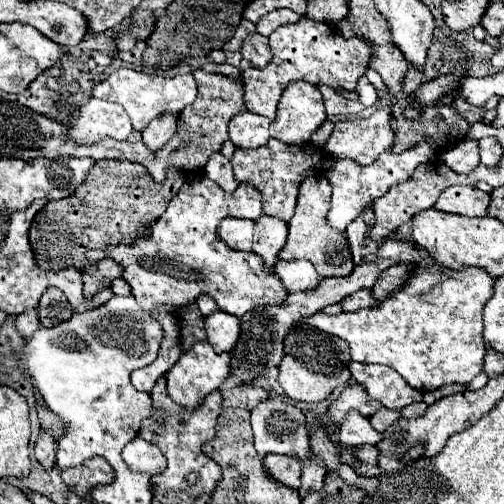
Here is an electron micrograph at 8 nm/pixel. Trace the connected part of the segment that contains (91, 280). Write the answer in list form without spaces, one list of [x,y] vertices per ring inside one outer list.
[[[110,258],[102,260],[98,266],[88,266],[88,270],[84,270],[84,276],[82,276],[84,298],[88,298],[88,300],[94,298],[94,294],[108,288],[110,282],[114,278],[118,278],[120,274],[122,274],[122,268],[116,262],[112,262]]]

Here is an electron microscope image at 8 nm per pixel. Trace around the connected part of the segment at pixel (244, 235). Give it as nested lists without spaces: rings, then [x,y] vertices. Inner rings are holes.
[[[224,218],[220,222],[220,238],[234,250],[252,250],[254,220],[248,218]]]

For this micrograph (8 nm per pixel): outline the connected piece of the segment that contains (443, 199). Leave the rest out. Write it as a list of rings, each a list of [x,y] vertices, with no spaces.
[[[450,186],[440,194],[434,204],[434,210],[460,214],[460,216],[486,216],[490,206],[490,194],[474,188],[474,186]]]

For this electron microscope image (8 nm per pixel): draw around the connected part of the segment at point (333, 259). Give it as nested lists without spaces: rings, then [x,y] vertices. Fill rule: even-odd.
[[[308,176],[300,184],[298,192],[298,206],[294,216],[288,222],[288,240],[280,254],[284,260],[310,260],[316,268],[316,272],[324,276],[348,276],[354,268],[352,252],[348,250],[348,238],[346,234],[336,234],[332,226],[328,226],[328,210],[330,210],[330,192],[332,186],[324,176]]]

